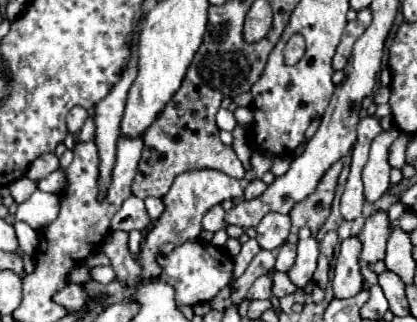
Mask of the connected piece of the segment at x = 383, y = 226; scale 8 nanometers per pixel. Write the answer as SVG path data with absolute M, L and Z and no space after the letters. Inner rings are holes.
M376 211L368 217L364 227L358 233L358 239L362 243L362 253L360 261L362 263L376 263L384 259L386 253L386 239L390 235L390 223L388 215L384 211Z

